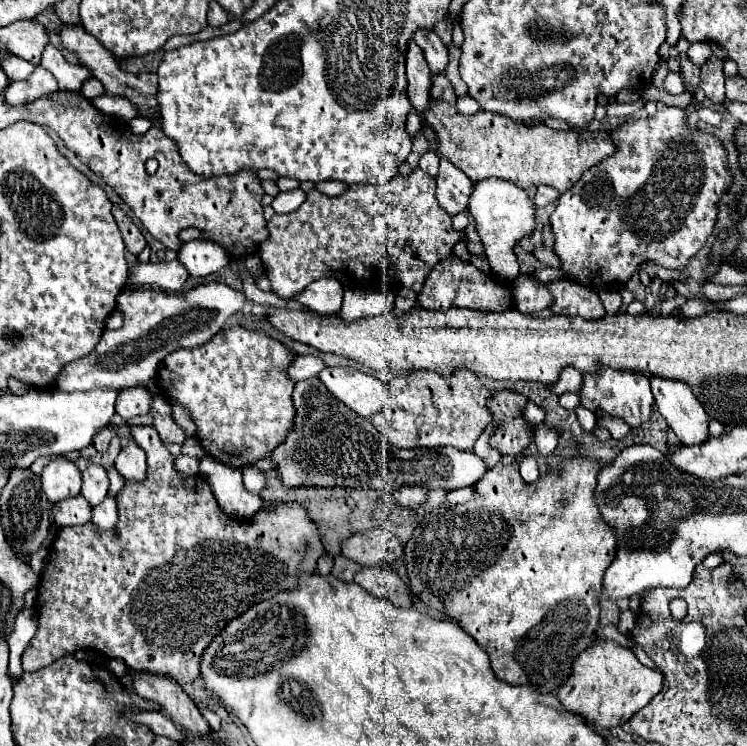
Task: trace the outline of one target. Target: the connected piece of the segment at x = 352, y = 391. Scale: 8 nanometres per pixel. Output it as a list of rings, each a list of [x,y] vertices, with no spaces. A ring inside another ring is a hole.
[[[341,366],[325,368],[319,378],[337,400],[363,418],[371,418],[387,402],[387,384],[361,370]]]

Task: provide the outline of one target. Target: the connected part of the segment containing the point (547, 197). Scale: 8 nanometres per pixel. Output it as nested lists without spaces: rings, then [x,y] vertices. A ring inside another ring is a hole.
[[[539,186],[533,202],[535,202],[537,208],[543,208],[547,204],[553,204],[557,198],[559,198],[559,192],[555,188],[551,188],[551,186]]]

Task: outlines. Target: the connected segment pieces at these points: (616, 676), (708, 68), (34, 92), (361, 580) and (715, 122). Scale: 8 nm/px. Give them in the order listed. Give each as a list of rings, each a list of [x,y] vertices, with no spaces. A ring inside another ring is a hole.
[[[595,638],[593,646],[575,658],[571,678],[559,688],[557,698],[569,712],[591,720],[595,726],[615,728],[629,722],[633,714],[647,706],[649,700],[661,690],[661,682],[663,674],[643,666],[629,648],[623,648],[611,640]]]
[[[711,56],[703,66],[701,66],[701,82],[699,88],[705,92],[705,96],[717,104],[725,100],[725,74],[723,74],[723,60]]]
[[[39,66],[27,80],[11,82],[7,86],[7,90],[3,92],[3,98],[9,106],[25,106],[25,104],[31,104],[33,100],[53,94],[57,90],[59,88],[57,88],[55,76]]]
[[[361,568],[355,574],[355,584],[363,586],[369,594],[377,598],[385,598],[397,608],[411,606],[411,598],[399,574],[387,568]]]
[[[707,107],[698,109],[699,119],[704,121],[712,126],[718,126],[721,122],[722,115],[715,111],[710,110]]]

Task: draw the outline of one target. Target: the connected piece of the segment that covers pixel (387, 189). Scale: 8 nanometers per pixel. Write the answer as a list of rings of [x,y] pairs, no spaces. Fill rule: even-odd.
[[[419,168],[413,170],[407,178],[397,174],[397,178],[383,186],[351,184],[347,192],[337,198],[325,196],[313,188],[307,194],[307,200],[295,212],[275,214],[267,224],[267,230],[269,238],[259,244],[259,258],[263,260],[263,266],[267,266],[265,270],[271,280],[273,292],[281,298],[289,298],[301,292],[307,284],[319,278],[338,277],[337,274],[341,272],[340,280],[349,282],[347,277],[351,278],[352,274],[359,280],[359,288],[381,290],[383,282],[391,282],[393,278],[397,284],[419,294],[419,288],[423,286],[423,280],[427,278],[431,268],[439,260],[451,256],[451,248],[455,242],[465,240],[465,234],[453,230],[451,216],[447,216],[447,212],[441,210],[435,200],[435,178],[423,174]]]

